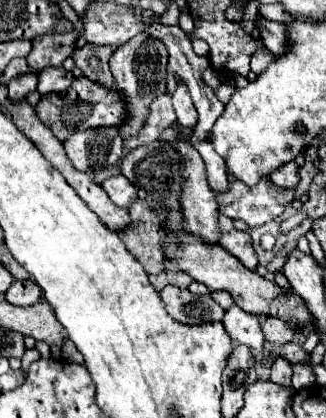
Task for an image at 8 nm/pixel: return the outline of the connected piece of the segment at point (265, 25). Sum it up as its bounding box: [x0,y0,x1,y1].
[256,18,290,58]

